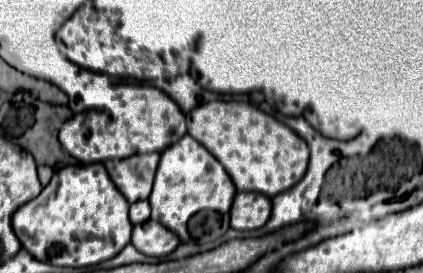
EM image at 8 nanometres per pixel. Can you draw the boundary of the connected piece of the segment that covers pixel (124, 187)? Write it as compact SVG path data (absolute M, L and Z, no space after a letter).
M150 152L150 154L134 154L122 160L106 160L104 166L114 186L132 204L138 200L146 200L150 196L158 160L160 154Z

